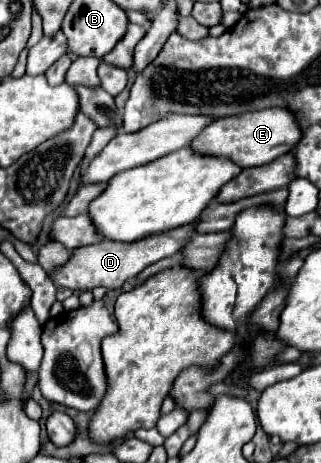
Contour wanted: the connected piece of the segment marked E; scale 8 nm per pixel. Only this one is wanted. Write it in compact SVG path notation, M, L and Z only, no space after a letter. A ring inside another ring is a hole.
M263 108L253 112L243 112L237 116L219 118L211 128L205 128L199 134L199 140L191 144L191 148L199 154L217 154L223 158L231 158L241 168L253 168L263 166L275 160L281 154L291 152L299 140L303 138L303 130L299 126L299 120L289 108Z

